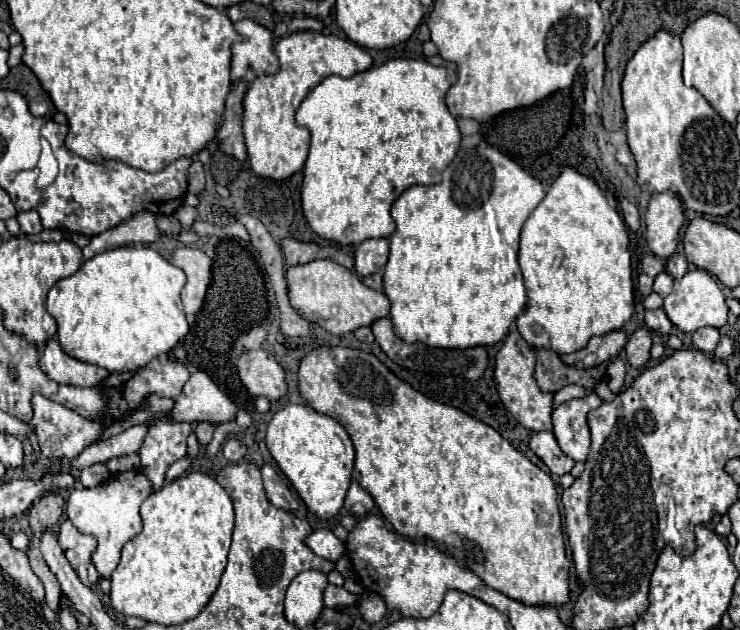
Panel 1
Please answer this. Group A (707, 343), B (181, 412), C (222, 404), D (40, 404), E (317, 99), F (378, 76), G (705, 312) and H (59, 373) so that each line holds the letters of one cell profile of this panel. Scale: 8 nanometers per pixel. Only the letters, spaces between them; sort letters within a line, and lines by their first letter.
A
B C
D
E F
G
H

